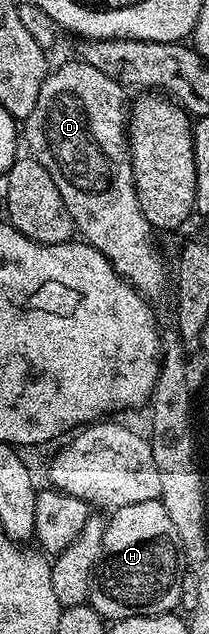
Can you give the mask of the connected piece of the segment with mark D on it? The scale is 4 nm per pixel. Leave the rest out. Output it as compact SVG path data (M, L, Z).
M73 59L56 70L54 68L42 83L32 112L23 121L23 139L32 158L49 169L74 228L78 234L79 231L82 234L82 240L109 259L115 271L141 295L153 299L165 283L165 271L158 253L153 251L150 244L153 234L150 223L140 213L136 199L126 142L127 100L123 97L122 89L118 80L80 59Z

